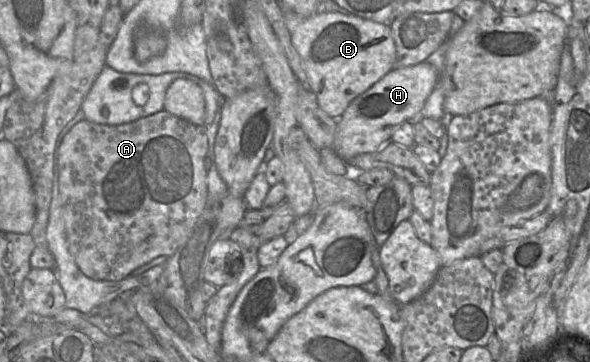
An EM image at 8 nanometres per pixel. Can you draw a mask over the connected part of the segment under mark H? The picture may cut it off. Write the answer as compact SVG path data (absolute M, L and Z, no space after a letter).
M424 61L417 65L392 69L365 92L353 99L337 119L333 150L344 161L375 152L391 141L392 132L419 113L440 78L439 72Z

